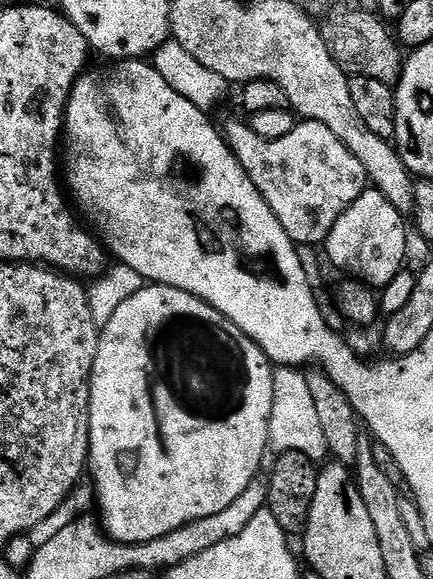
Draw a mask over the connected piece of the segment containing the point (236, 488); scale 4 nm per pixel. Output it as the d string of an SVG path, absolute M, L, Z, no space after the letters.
M152 283L150 286L144 286L139 293L133 294L128 301L123 302L117 308L116 314L112 316L111 320L102 329L99 338L99 356L95 360L95 373L91 376L91 455L89 457L89 476L95 486L98 511L103 511L101 523L107 534L112 536L119 544L148 544L157 538L165 538L169 534L173 534L173 530L181 530L181 526L185 526L189 522L197 522L201 518L209 518L209 514L217 514L219 511L233 506L233 502L237 502L237 498L241 498L241 494L245 494L247 487L260 475L259 467L263 464L263 455L269 452L269 445L271 443L271 415L274 410L275 368L270 358L264 354L257 342L253 342L253 338L246 336L235 323L229 318L225 318L225 314L221 314L212 304L205 303L201 298L197 298L185 290L177 290L164 284Z

